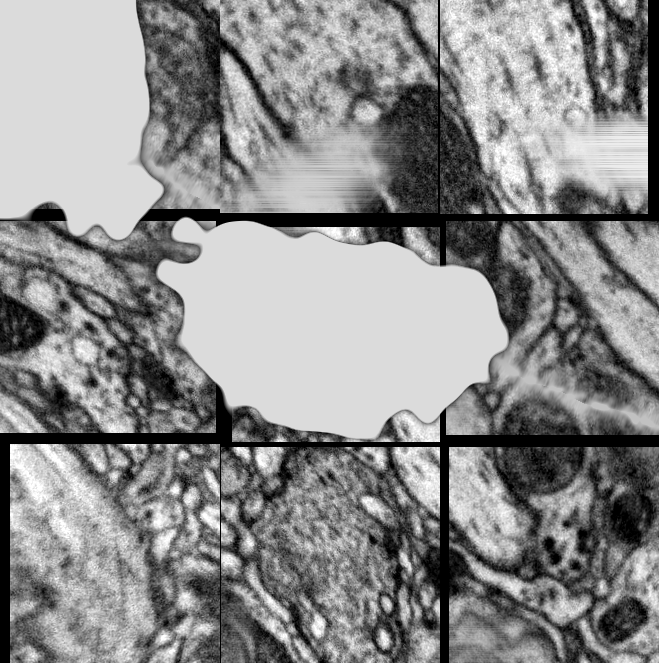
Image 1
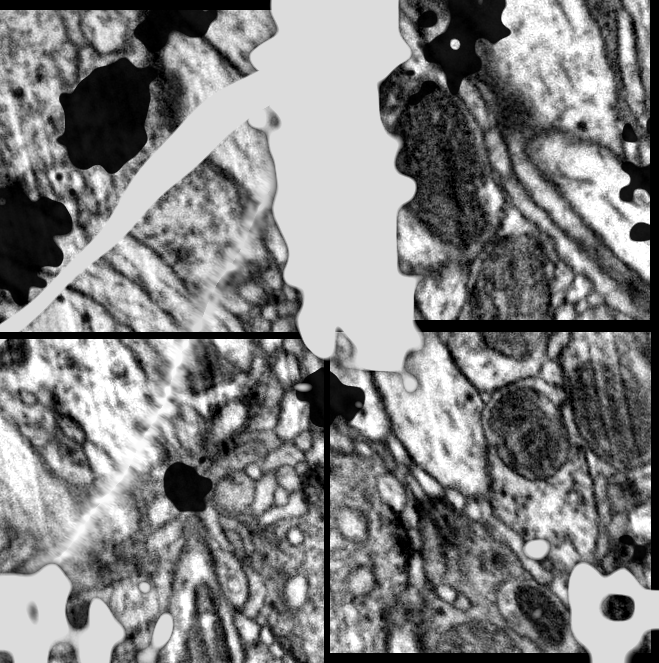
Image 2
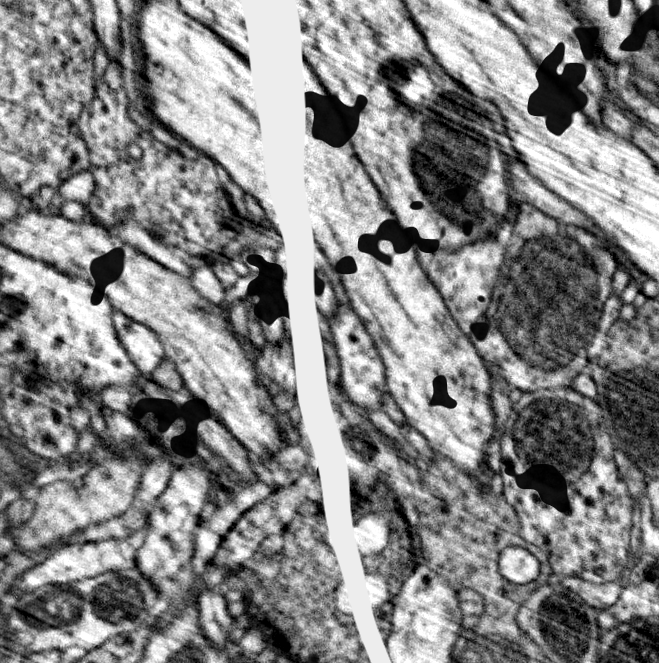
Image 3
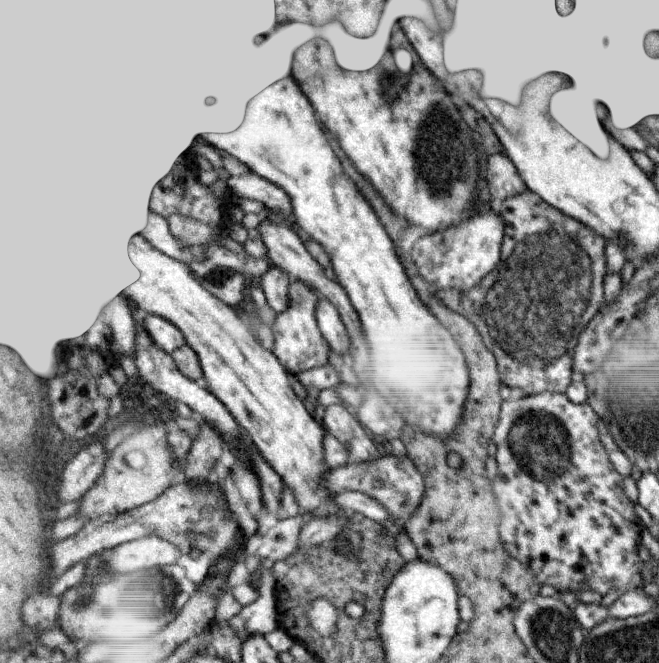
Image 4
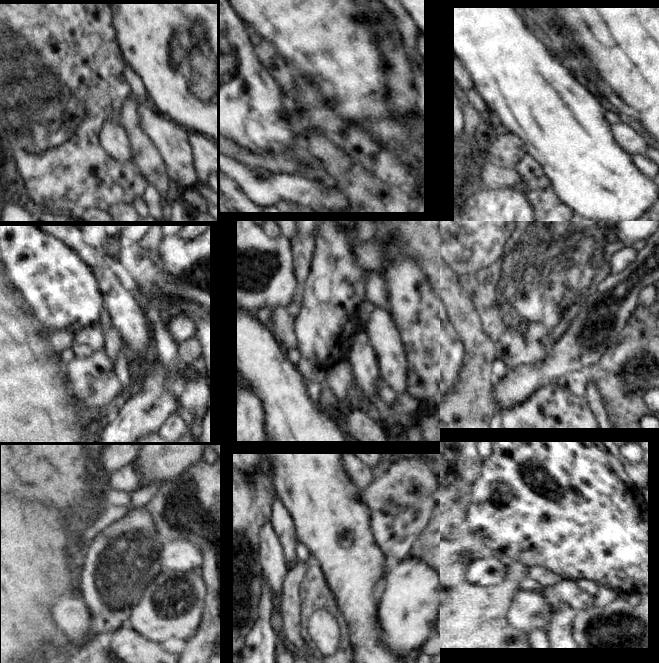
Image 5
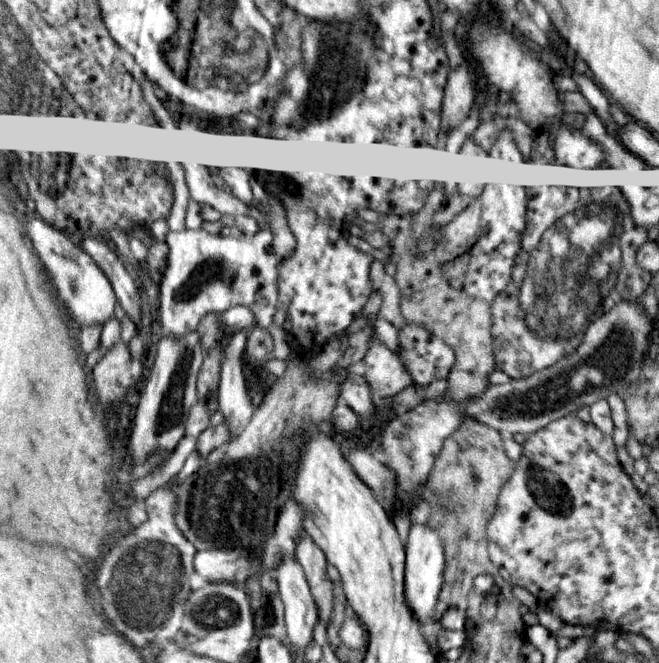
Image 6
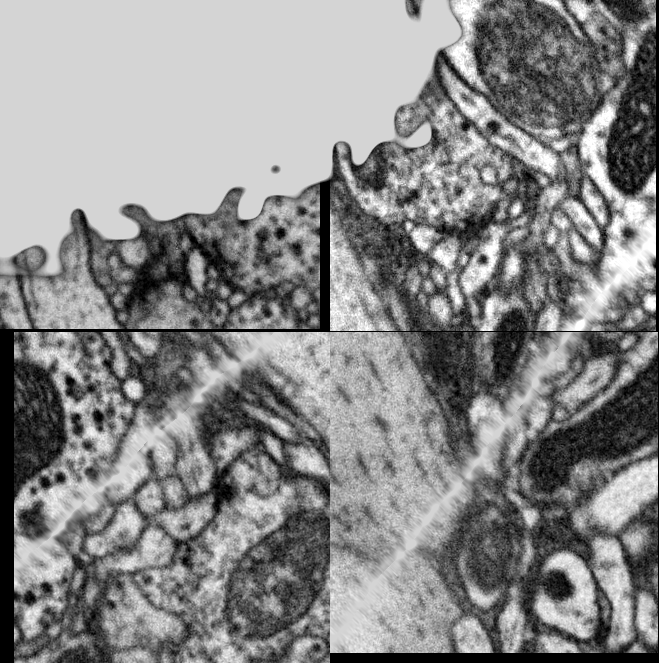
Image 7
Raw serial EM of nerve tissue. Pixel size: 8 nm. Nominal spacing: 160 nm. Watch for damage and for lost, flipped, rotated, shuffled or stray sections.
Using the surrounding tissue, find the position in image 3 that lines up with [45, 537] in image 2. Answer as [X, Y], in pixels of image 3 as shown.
[25, 518]

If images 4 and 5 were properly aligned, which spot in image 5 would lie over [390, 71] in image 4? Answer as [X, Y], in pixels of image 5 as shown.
[373, 45]

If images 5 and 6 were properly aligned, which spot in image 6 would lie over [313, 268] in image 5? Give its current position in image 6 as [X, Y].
[290, 282]

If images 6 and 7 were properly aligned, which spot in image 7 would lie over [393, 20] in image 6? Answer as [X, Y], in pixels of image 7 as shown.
[66, 382]

